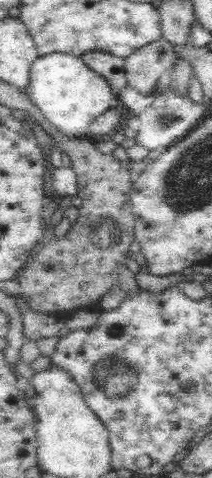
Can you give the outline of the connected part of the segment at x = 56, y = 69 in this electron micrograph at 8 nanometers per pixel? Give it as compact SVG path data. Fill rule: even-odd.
M59 52L33 62L30 80L23 92L53 127L70 138L88 137L89 125L109 110L114 98L107 80L98 76L80 57Z

